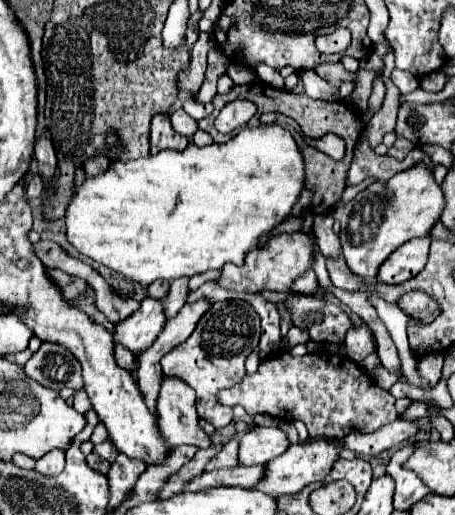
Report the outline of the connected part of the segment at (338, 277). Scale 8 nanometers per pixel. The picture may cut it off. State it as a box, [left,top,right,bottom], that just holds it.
[326,259,362,291]

